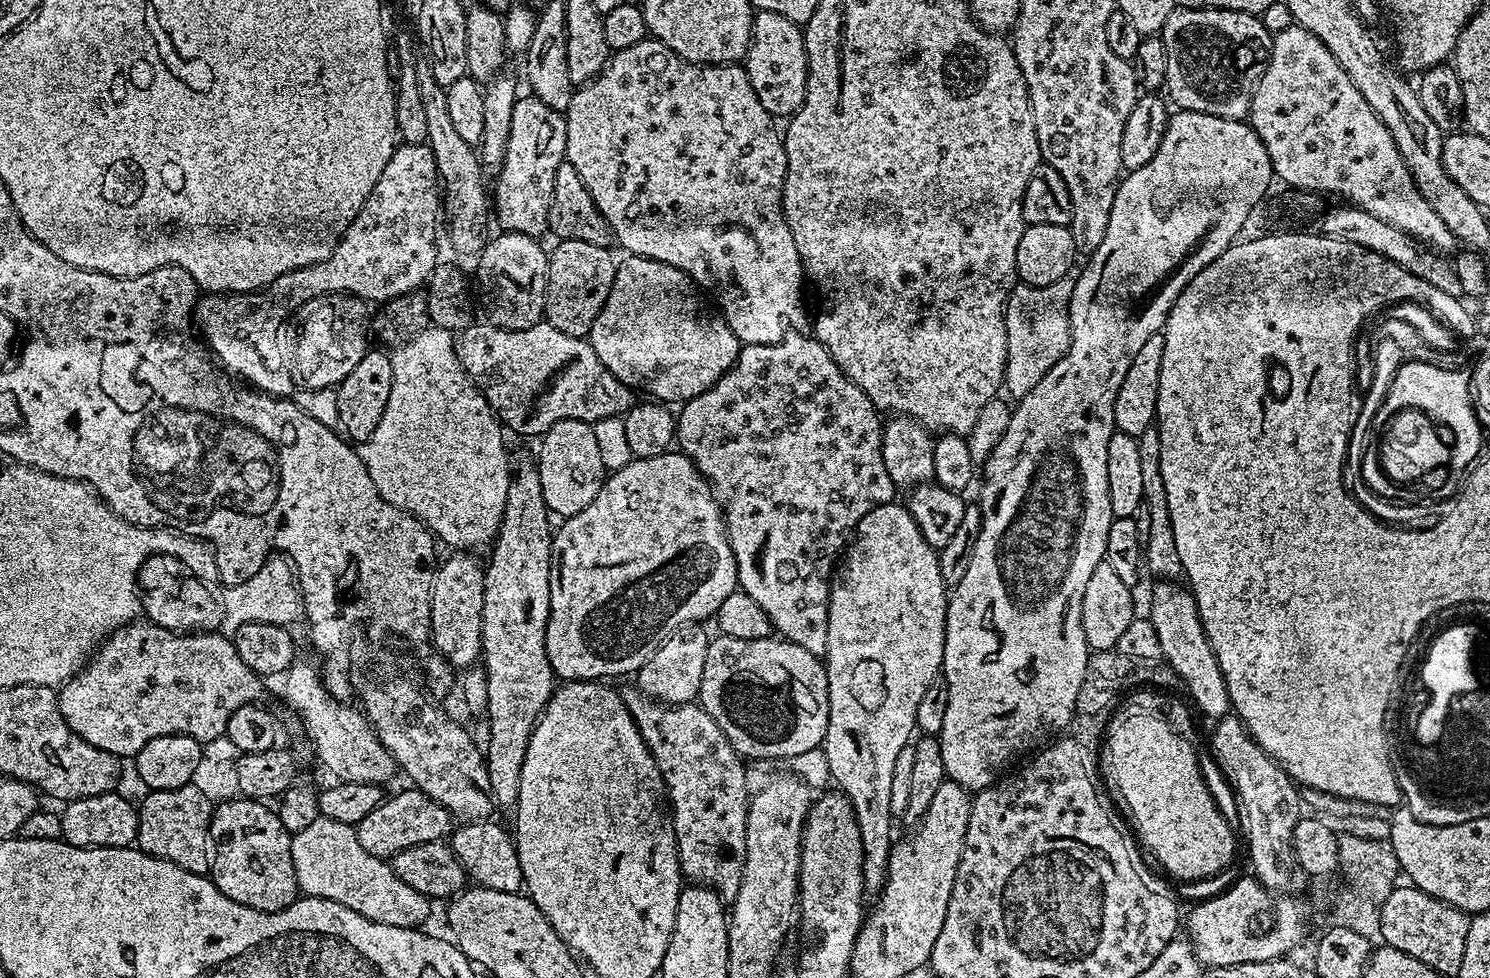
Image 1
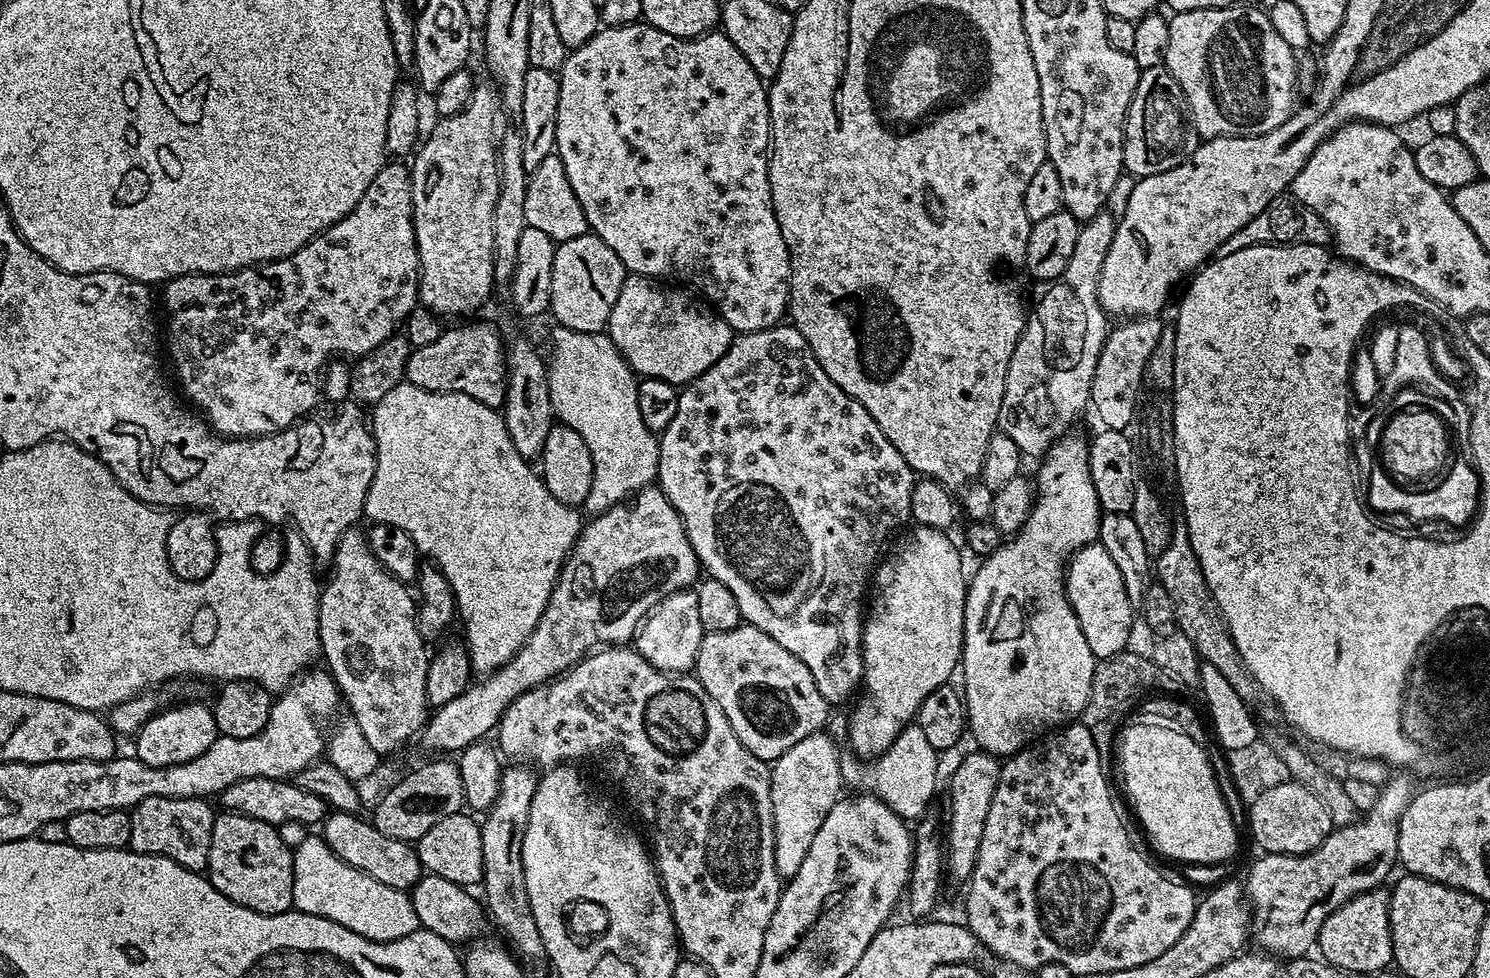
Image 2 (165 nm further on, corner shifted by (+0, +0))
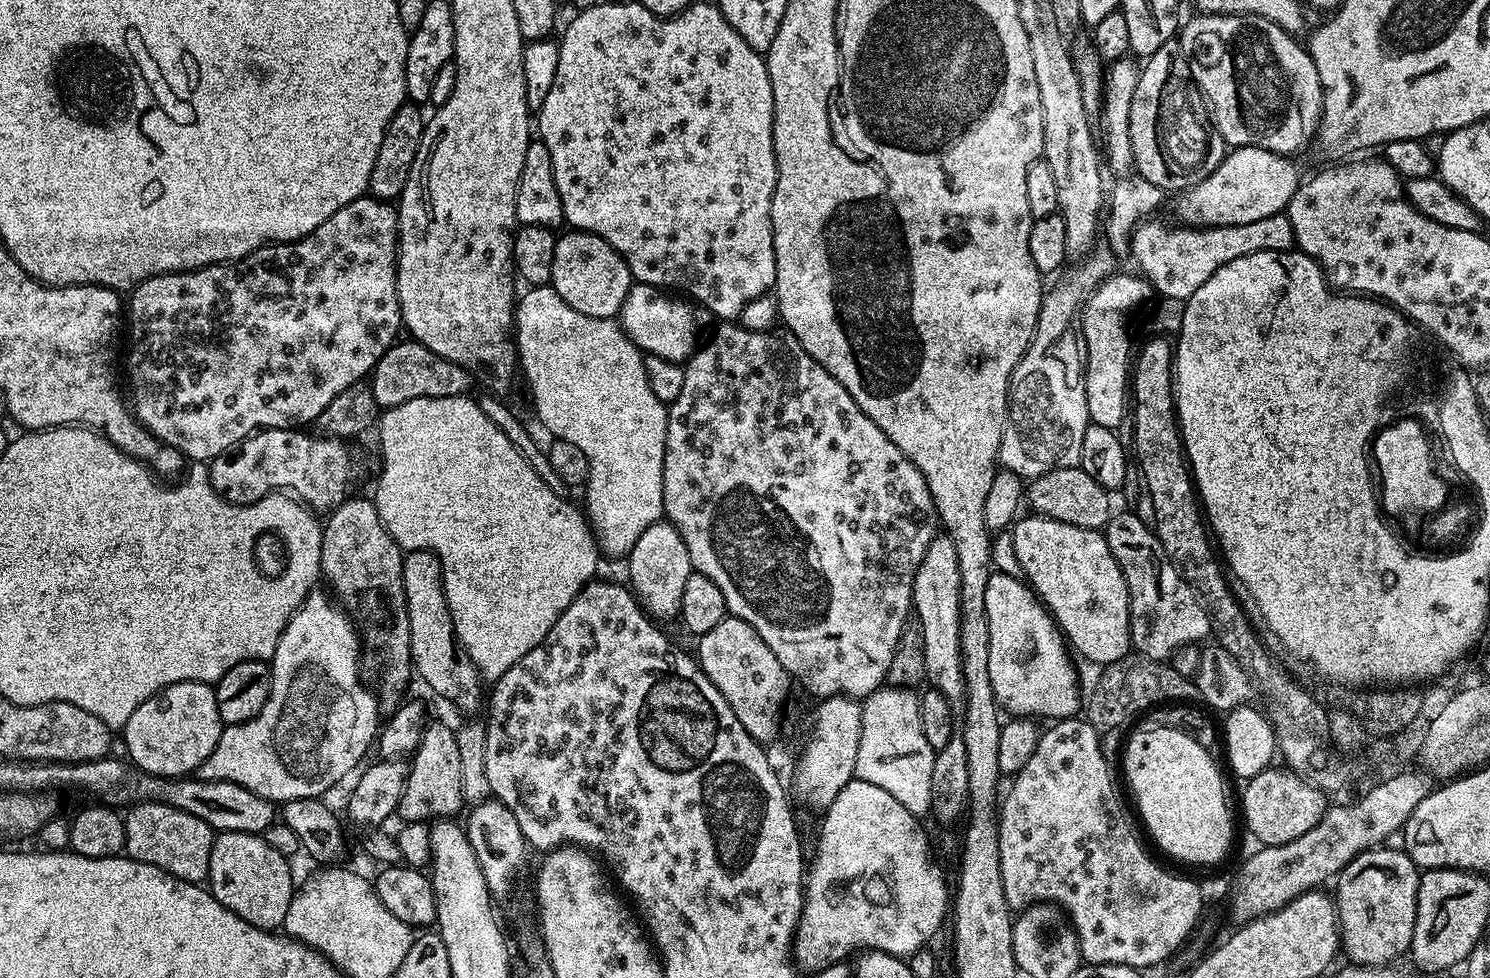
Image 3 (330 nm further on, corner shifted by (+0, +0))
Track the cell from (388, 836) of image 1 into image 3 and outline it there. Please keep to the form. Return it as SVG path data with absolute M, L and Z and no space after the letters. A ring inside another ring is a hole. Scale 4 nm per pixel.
M429 722L424 727L420 745L410 757L408 781L404 783L404 793L398 805L398 816L404 822L432 822L437 818L452 818L460 807L465 807L466 801L462 794L462 761L458 755L458 742L455 731L444 724Z

